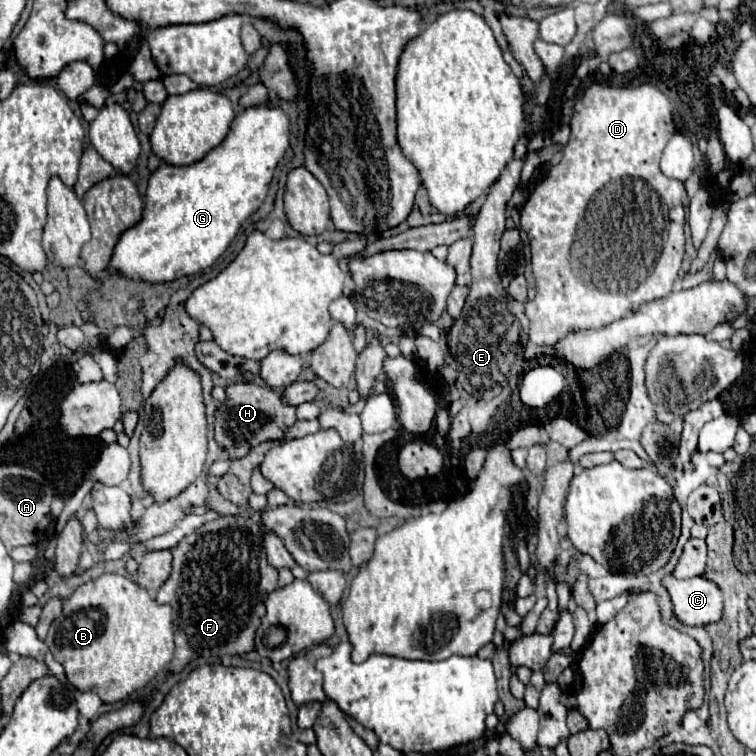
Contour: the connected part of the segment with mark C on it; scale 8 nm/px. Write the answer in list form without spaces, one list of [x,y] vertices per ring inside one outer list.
[[[666,576],[662,584],[670,592],[674,614],[684,624],[706,626],[722,618],[724,592],[720,592],[720,586],[712,584],[708,578],[694,576],[678,580],[674,576]]]

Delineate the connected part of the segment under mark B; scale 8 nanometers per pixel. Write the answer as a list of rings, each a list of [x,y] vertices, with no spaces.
[[[102,574],[100,578],[82,584],[66,602],[62,614],[52,622],[46,644],[54,658],[64,666],[68,682],[80,692],[96,692],[102,702],[112,704],[128,698],[132,692],[144,688],[158,672],[166,670],[174,656],[172,608],[156,604],[148,590],[118,574]]]

